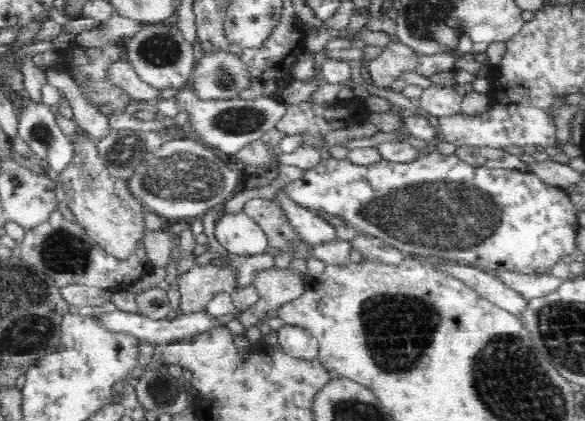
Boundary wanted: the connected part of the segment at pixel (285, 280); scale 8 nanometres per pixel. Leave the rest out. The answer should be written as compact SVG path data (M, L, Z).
M272 267L258 272L252 284L258 295L258 302L239 316L238 321L244 329L252 327L267 312L278 311L288 302L293 302L303 296L306 279L302 279L300 272L296 272L294 268Z

